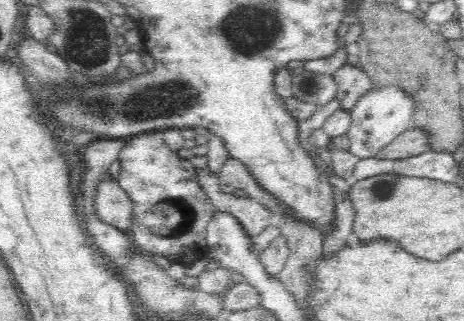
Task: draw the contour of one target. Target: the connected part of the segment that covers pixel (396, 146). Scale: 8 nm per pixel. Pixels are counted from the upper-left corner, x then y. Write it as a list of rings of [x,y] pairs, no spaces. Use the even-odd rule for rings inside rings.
[[[410,129],[399,135],[390,145],[386,145],[376,153],[376,159],[388,159],[396,161],[398,159],[406,159],[407,157],[414,157],[430,150],[430,140],[428,140],[428,133],[422,129]]]

